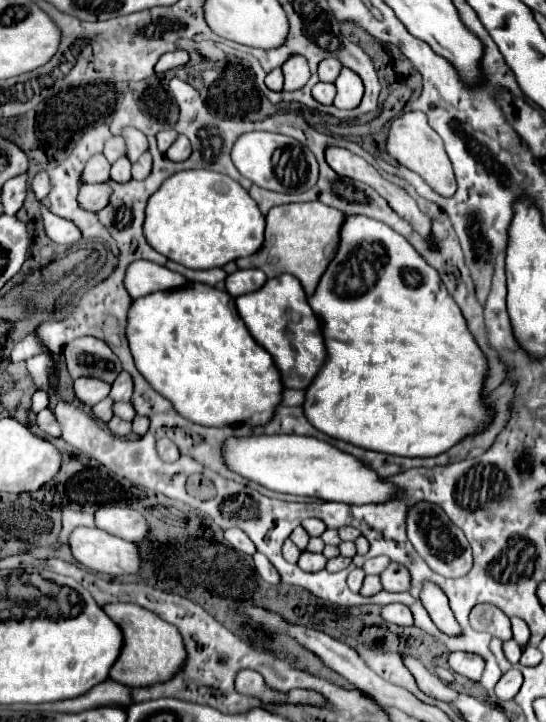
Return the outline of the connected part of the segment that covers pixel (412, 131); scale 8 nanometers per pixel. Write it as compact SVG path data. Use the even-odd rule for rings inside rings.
M405 112L399 118L391 120L391 130L387 136L387 152L391 158L395 158L401 166L417 172L437 194L441 196L453 196L455 194L455 178L453 178L453 168L451 168L451 160L443 150L443 142L437 136L437 132L433 132L433 128L429 128L427 124L427 116L423 112Z

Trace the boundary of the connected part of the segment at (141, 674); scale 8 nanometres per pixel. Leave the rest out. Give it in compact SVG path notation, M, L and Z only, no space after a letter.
M117 602L117 604L105 604L101 608L123 632L123 648L109 672L111 680L125 686L149 686L153 682L169 680L181 668L185 660L185 648L181 634L177 632L175 626L163 622L153 612L135 604Z

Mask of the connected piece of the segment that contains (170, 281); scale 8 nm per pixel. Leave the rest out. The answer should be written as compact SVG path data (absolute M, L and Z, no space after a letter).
M135 260L133 264L127 266L123 284L127 294L135 300L157 290L175 290L185 282L187 280L181 274L171 272L161 264L155 264L149 260Z

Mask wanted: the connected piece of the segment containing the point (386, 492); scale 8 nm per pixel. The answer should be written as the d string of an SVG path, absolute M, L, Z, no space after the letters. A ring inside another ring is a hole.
M275 434L275 436L229 436L221 446L225 466L239 476L257 482L269 490L297 494L297 496L333 496L321 500L369 504L389 500L393 484L381 480L371 468L365 468L357 458L333 448L331 444L305 438L297 434Z

